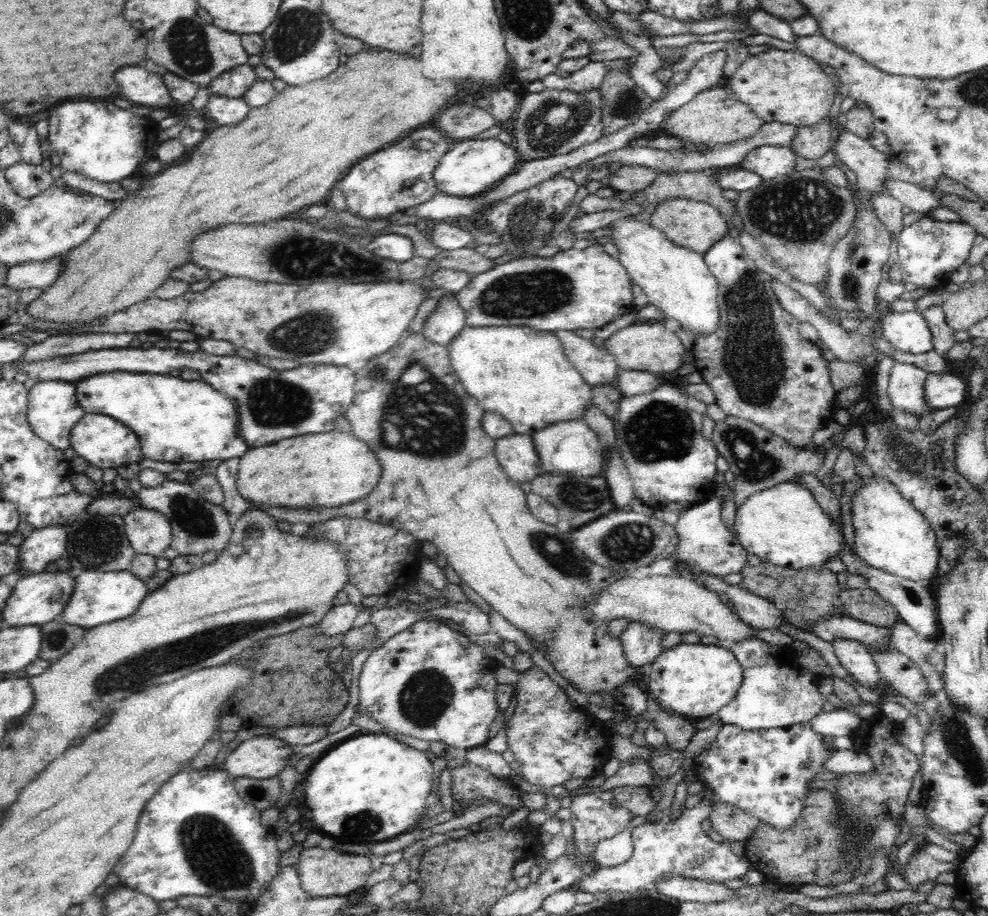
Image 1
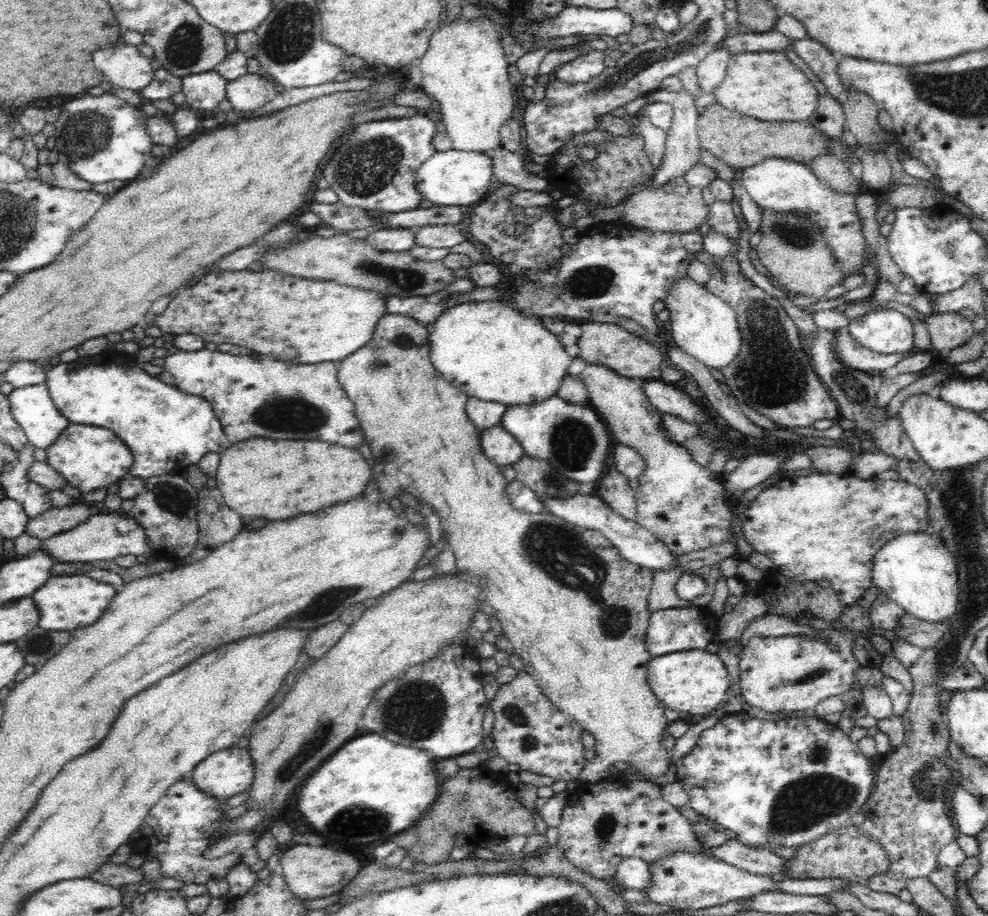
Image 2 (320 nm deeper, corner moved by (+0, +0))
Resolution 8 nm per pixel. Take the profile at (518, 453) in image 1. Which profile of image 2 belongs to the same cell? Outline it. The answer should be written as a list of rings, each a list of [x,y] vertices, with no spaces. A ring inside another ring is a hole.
[[[496,425],[480,432],[480,444],[483,453],[498,467],[504,468],[525,454],[522,445],[507,430]]]

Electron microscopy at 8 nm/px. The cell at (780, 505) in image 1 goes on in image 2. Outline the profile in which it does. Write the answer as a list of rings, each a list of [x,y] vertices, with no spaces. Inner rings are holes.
[[[810,474],[794,479],[782,478],[762,490],[740,515],[740,529],[745,540],[756,552],[768,555],[774,569],[786,578],[830,581],[831,588],[840,596],[843,605],[851,606],[873,586],[872,558],[880,548],[900,534],[926,532],[928,497],[924,489],[902,480],[861,480],[850,474]]]

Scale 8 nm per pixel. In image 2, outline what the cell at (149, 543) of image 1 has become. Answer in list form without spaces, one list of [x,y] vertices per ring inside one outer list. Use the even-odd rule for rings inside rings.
[[[116,512],[107,514],[94,514],[86,522],[81,522],[72,530],[56,534],[56,536],[43,539],[41,549],[58,562],[92,562],[112,560],[122,555],[144,555],[150,560],[153,558],[151,546],[148,544],[144,529],[130,516],[116,515]]]

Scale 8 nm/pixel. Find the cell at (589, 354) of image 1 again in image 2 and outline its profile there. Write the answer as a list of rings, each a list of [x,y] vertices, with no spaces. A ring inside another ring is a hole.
[[[587,364],[579,377],[586,385],[590,406],[608,425],[616,442],[635,448],[646,461],[646,470],[638,477],[639,486],[635,489],[636,521],[640,526],[659,538],[672,556],[678,557],[722,544],[724,540],[736,542],[743,536],[740,515],[732,513],[734,504],[724,491],[723,473],[699,466],[688,448],[668,442],[660,425],[662,415],[644,393],[646,380],[625,378],[596,364]]]

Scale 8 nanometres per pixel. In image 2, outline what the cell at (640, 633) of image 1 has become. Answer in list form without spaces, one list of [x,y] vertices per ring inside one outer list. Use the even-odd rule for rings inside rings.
[[[694,605],[654,612],[646,630],[646,649],[653,657],[682,650],[706,650],[708,644],[717,636],[715,620],[718,618],[714,618],[707,607]]]

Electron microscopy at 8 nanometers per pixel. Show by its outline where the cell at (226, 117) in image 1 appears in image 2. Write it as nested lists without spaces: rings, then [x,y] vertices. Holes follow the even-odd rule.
[[[210,71],[183,76],[182,92],[185,94],[186,106],[212,110],[217,112],[216,106],[226,96],[228,81],[218,72]]]

